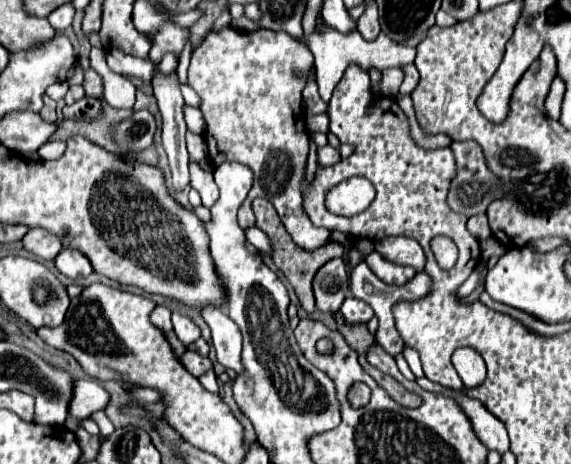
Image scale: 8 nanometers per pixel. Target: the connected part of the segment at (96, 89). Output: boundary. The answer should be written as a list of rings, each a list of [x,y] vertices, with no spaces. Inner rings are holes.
[[[87,69],[87,71],[85,71],[83,89],[85,89],[85,95],[87,95],[87,97],[103,99],[103,77],[101,77],[97,71]]]

